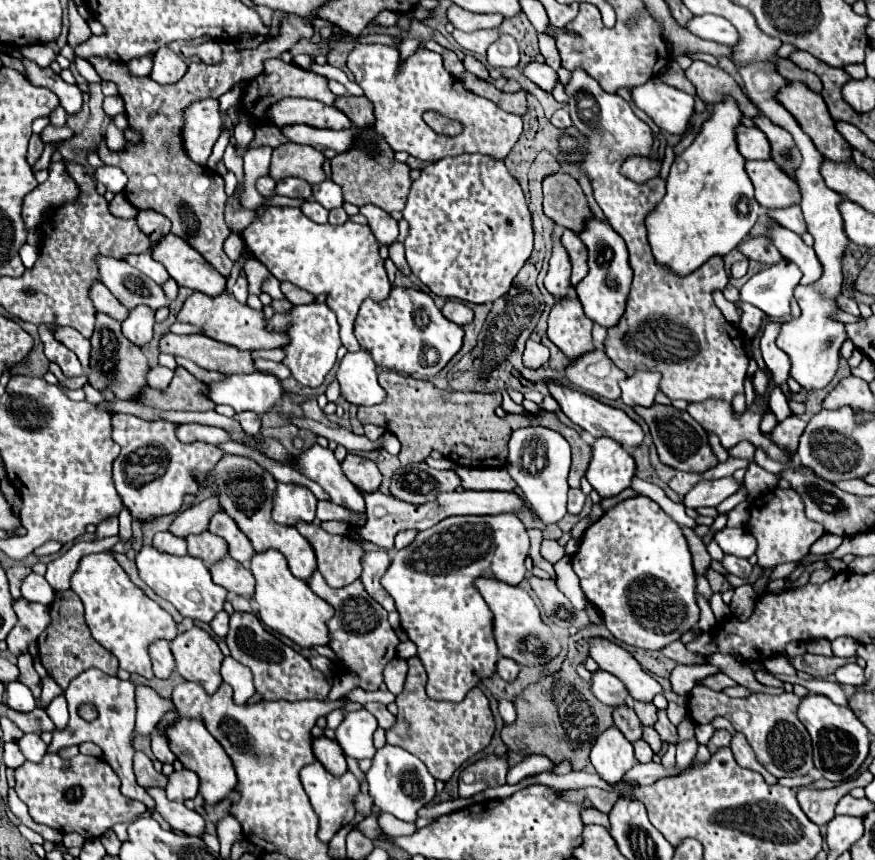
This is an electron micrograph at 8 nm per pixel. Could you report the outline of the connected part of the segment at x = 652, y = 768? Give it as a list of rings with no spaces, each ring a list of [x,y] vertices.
[[[637,762],[631,770],[625,772],[623,780],[633,780],[639,786],[647,786],[647,784],[653,784],[655,780],[659,780],[663,776],[673,776],[673,774],[679,774],[679,770],[675,770],[675,768],[665,770],[661,764],[655,764],[655,762],[647,762],[647,764]]]

